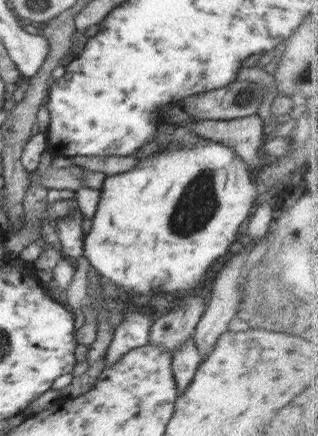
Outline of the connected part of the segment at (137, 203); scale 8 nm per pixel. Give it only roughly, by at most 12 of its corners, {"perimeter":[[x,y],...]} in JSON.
{"perimeter":[[200,137],[106,176],[83,256],[169,298],[240,242],[260,190]]}

